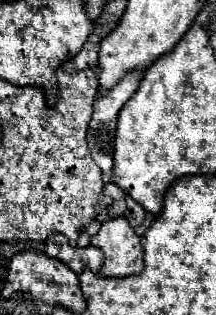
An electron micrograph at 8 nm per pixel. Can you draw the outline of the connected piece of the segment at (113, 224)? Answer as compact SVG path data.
M127 217L107 219L99 233L93 235L91 245L105 253L105 263L101 267L103 275L123 277L135 275L143 269L143 247L139 235L127 223Z

